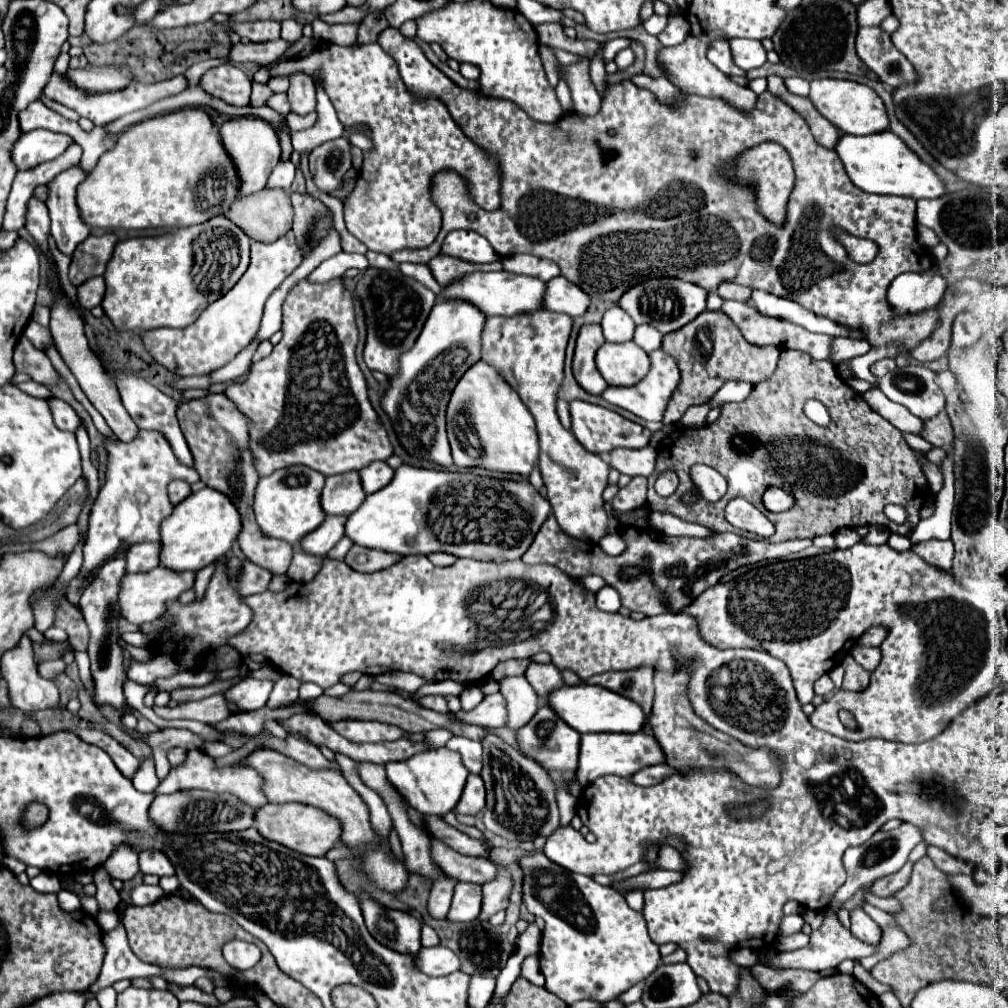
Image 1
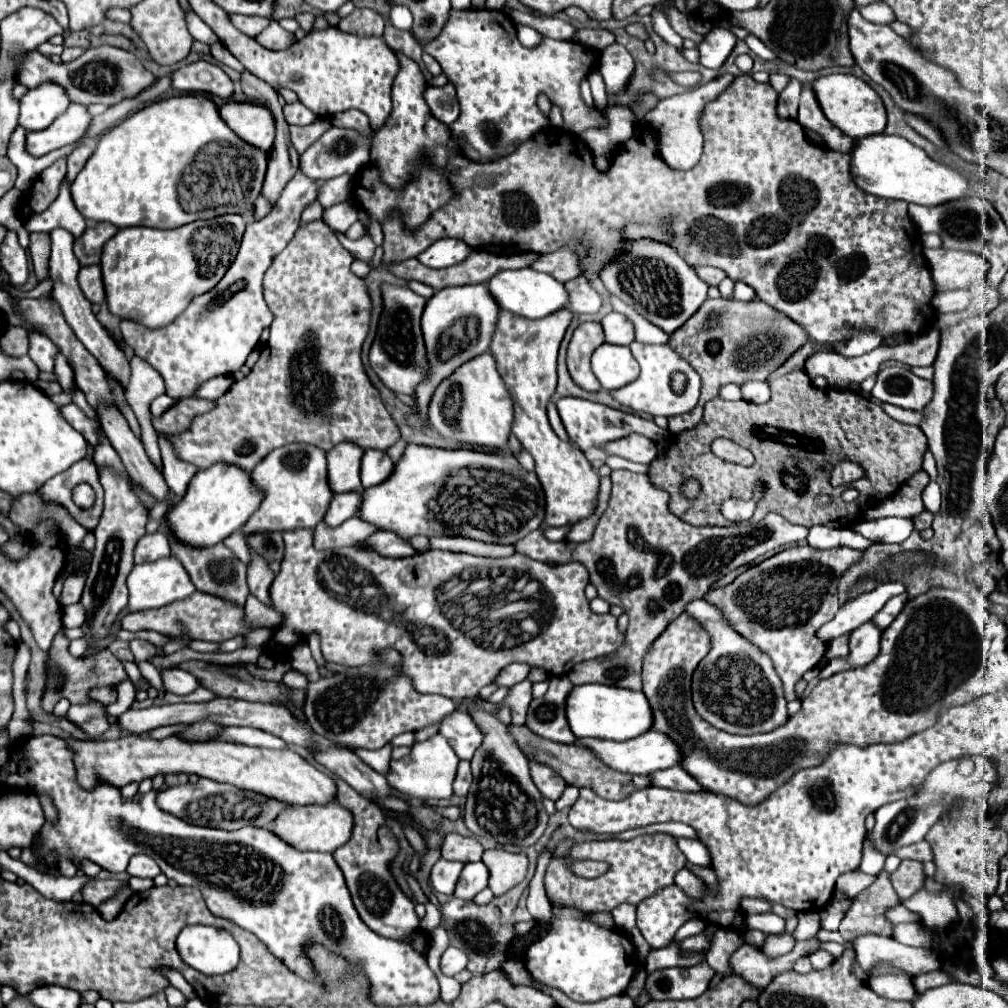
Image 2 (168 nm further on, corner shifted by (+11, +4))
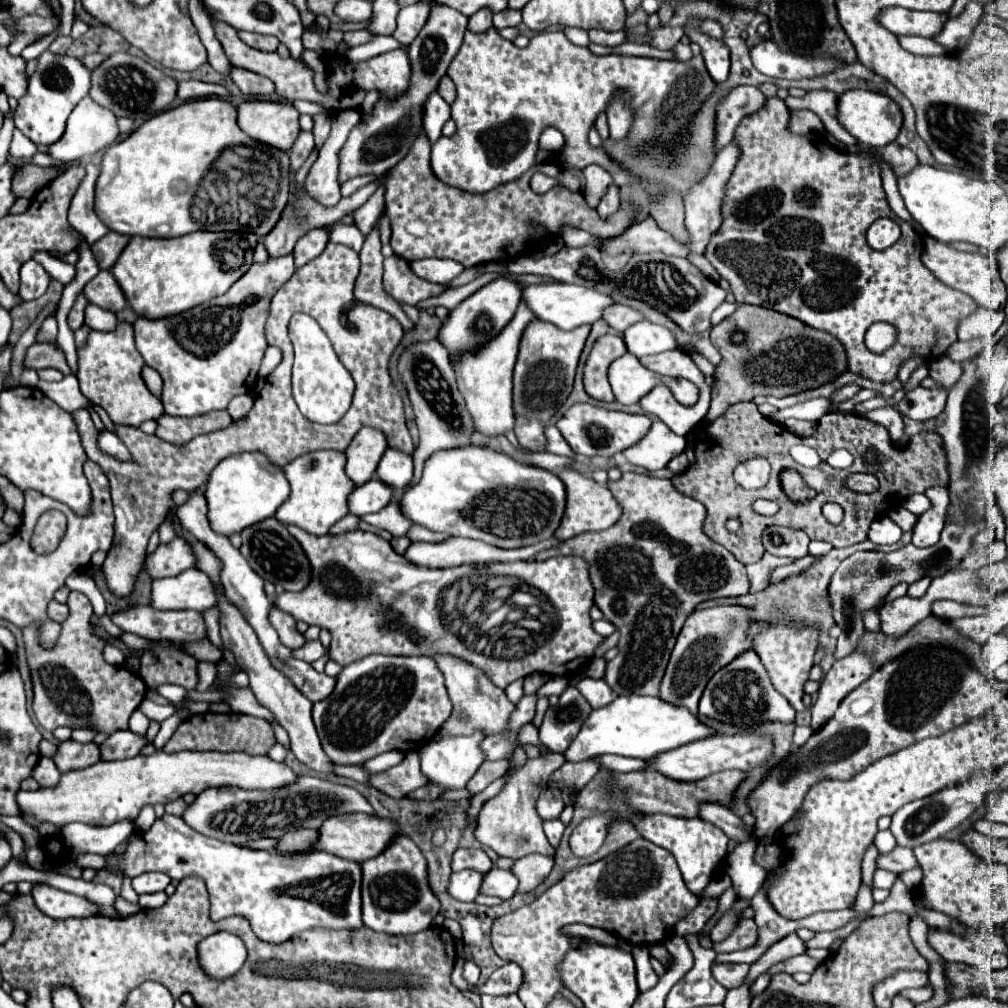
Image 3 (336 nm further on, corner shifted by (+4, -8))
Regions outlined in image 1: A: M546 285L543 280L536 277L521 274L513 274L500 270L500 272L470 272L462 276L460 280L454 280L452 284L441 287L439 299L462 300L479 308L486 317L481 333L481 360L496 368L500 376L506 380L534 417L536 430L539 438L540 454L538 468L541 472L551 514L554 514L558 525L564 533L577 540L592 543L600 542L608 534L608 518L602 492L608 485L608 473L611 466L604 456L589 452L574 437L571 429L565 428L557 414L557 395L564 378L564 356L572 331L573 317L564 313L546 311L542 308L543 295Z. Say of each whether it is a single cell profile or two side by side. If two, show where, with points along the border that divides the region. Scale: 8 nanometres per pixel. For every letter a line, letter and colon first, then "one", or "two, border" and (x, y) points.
A: two, border (541, 308), (533, 313), (521, 313), (510, 316), (492, 315), (487, 317)

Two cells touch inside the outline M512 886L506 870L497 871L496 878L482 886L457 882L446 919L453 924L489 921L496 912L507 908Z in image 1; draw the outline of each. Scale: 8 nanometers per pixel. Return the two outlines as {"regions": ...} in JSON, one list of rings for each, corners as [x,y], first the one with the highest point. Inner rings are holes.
{"regions":[[[[506,870],[497,871],[494,880],[483,884],[483,899],[477,921],[489,921],[489,918],[498,911],[505,911],[509,903],[509,893],[513,886],[511,875]]],[[[457,882],[446,919],[453,924],[477,921],[482,899],[480,885]]]]}

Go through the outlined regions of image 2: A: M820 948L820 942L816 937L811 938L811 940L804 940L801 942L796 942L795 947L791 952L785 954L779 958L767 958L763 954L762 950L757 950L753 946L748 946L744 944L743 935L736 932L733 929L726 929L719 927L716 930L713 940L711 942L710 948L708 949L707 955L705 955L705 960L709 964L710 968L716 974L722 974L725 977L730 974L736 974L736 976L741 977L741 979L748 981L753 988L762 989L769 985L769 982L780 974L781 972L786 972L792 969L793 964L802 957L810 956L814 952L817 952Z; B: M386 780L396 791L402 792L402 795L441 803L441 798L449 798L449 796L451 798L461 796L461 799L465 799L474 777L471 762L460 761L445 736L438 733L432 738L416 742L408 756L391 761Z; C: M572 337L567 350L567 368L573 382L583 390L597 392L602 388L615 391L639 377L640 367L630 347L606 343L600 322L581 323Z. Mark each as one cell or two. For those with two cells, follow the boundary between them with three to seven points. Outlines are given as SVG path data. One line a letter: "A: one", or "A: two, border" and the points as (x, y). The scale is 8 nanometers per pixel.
A: two, border (743, 944), (729, 957), (731, 973)
B: two, border (460, 761), (452, 783), (454, 795)
C: two, border (605, 343), (590, 358), (591, 369), (601, 387)

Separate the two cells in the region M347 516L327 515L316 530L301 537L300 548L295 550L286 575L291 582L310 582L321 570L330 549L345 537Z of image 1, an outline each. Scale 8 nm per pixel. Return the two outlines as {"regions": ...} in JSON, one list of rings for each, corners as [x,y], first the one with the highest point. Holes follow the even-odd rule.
{"regions":[[[[327,515],[324,522],[316,530],[301,537],[300,549],[311,556],[321,556],[326,558],[330,549],[345,537],[344,526],[347,516]]],[[[302,549],[295,550],[290,561],[286,575],[291,582],[310,582],[321,570],[324,557],[311,556],[302,552]]]]}

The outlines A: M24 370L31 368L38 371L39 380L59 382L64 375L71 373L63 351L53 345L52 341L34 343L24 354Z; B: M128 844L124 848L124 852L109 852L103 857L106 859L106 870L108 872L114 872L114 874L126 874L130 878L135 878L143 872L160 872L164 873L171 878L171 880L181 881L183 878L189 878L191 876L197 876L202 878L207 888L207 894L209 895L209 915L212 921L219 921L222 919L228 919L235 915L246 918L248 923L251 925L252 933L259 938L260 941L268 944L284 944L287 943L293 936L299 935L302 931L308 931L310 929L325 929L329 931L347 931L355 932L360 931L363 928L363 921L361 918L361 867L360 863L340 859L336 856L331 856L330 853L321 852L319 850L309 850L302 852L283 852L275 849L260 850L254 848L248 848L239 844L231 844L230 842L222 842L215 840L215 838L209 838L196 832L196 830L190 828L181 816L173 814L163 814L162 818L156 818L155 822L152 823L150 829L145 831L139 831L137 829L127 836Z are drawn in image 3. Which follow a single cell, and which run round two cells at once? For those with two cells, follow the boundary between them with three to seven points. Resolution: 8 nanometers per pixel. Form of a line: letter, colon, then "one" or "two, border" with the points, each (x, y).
A: two, border (38, 371), (41, 368), (50, 366), (65, 374)
B: one

